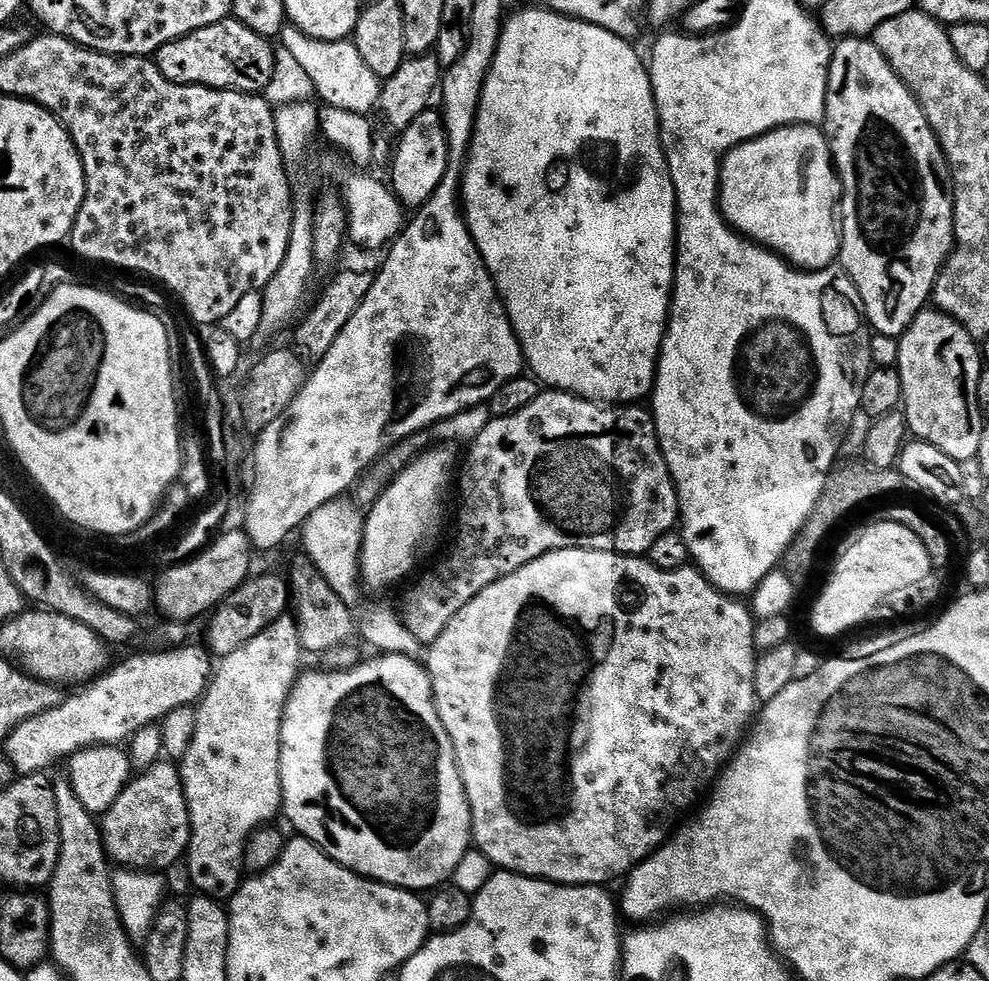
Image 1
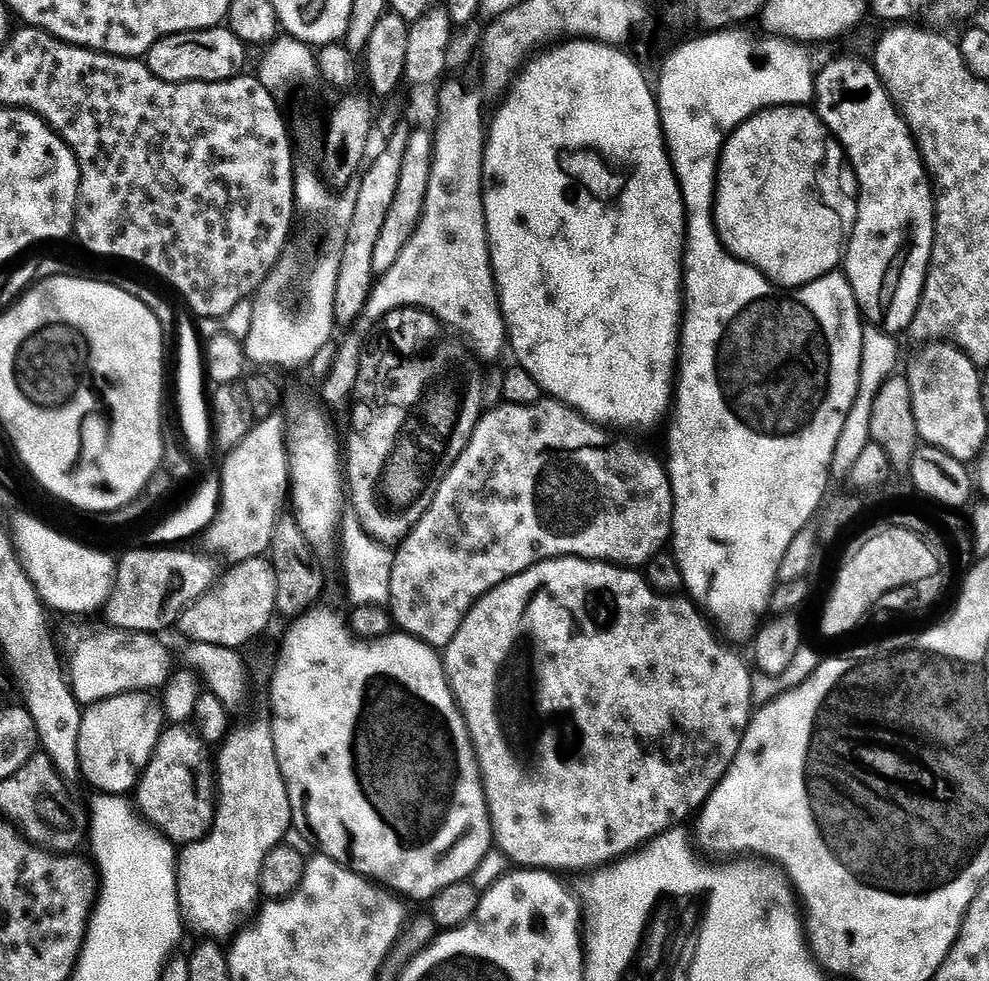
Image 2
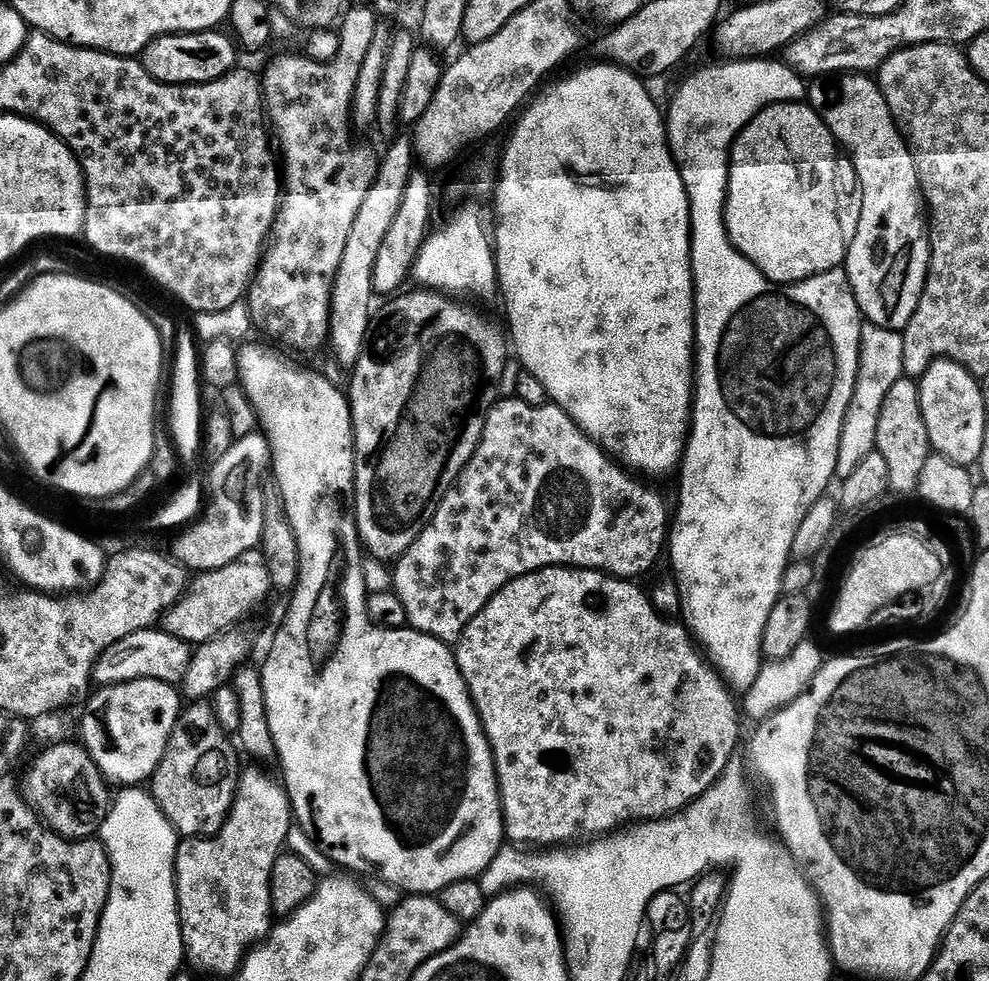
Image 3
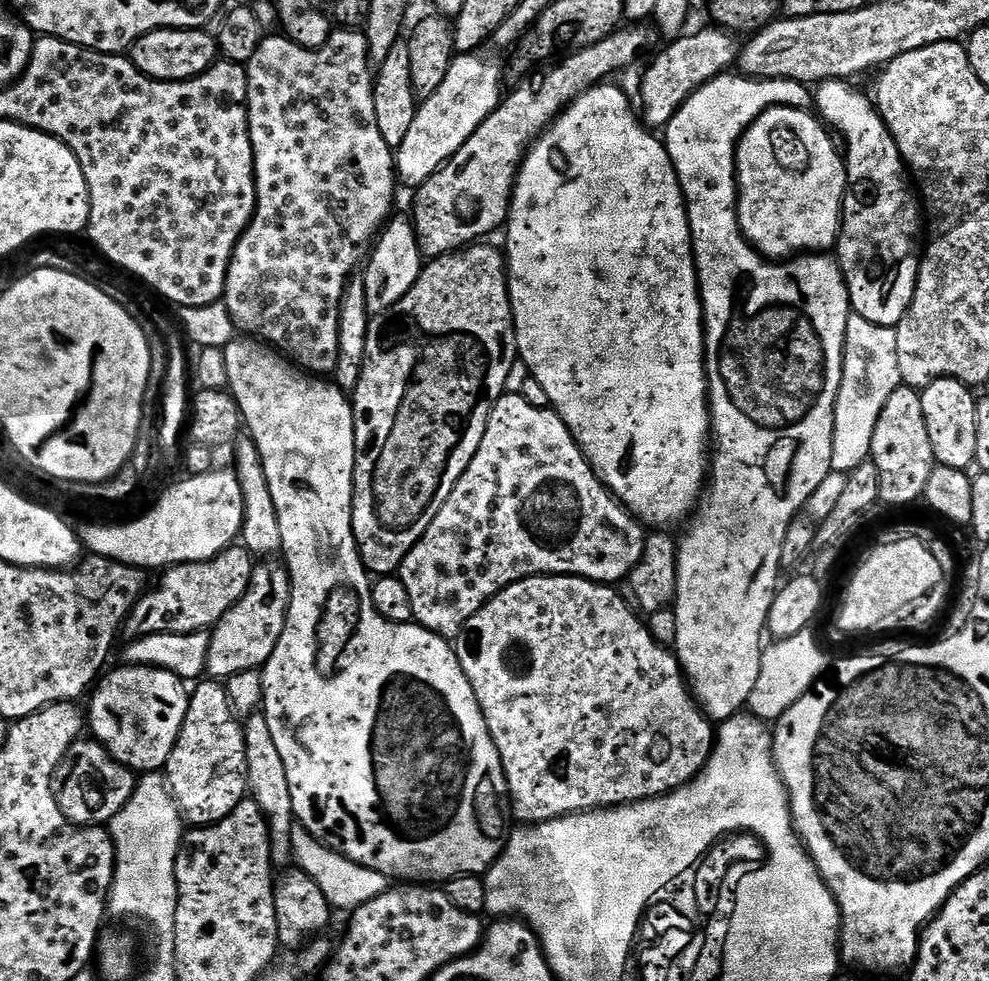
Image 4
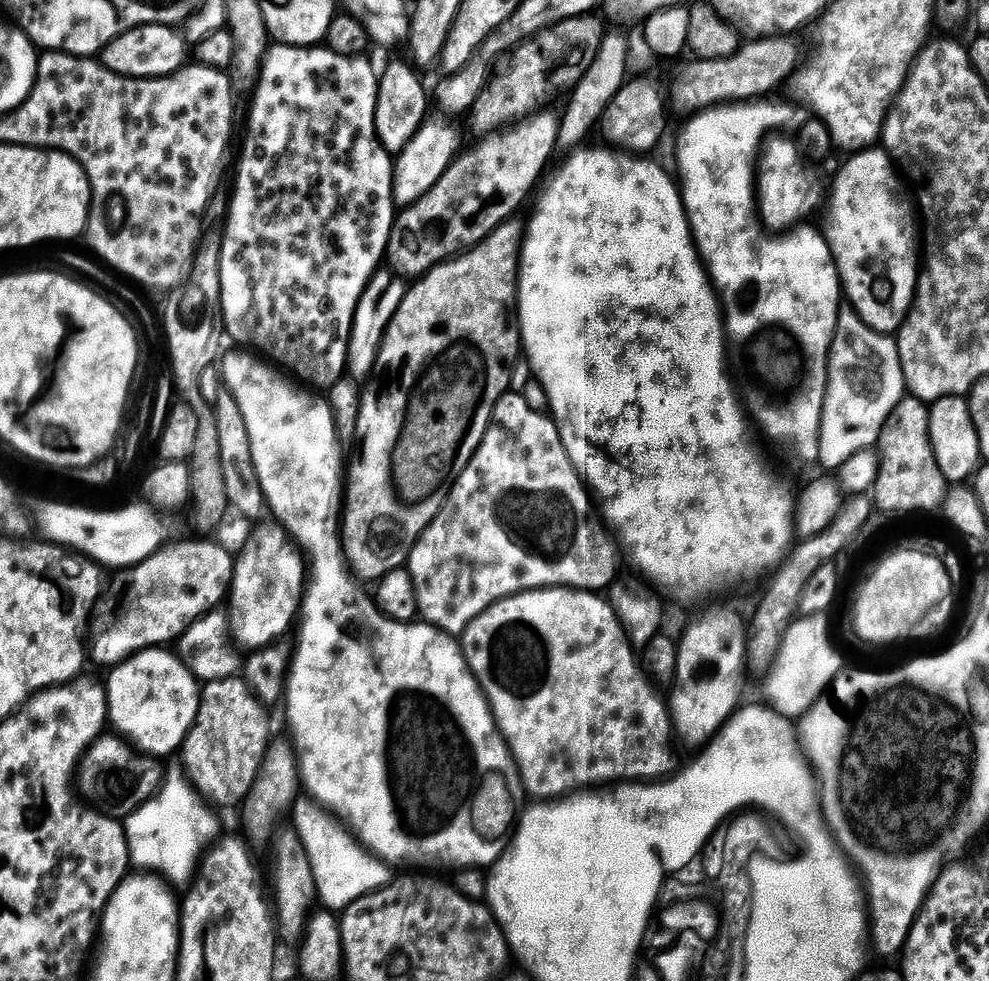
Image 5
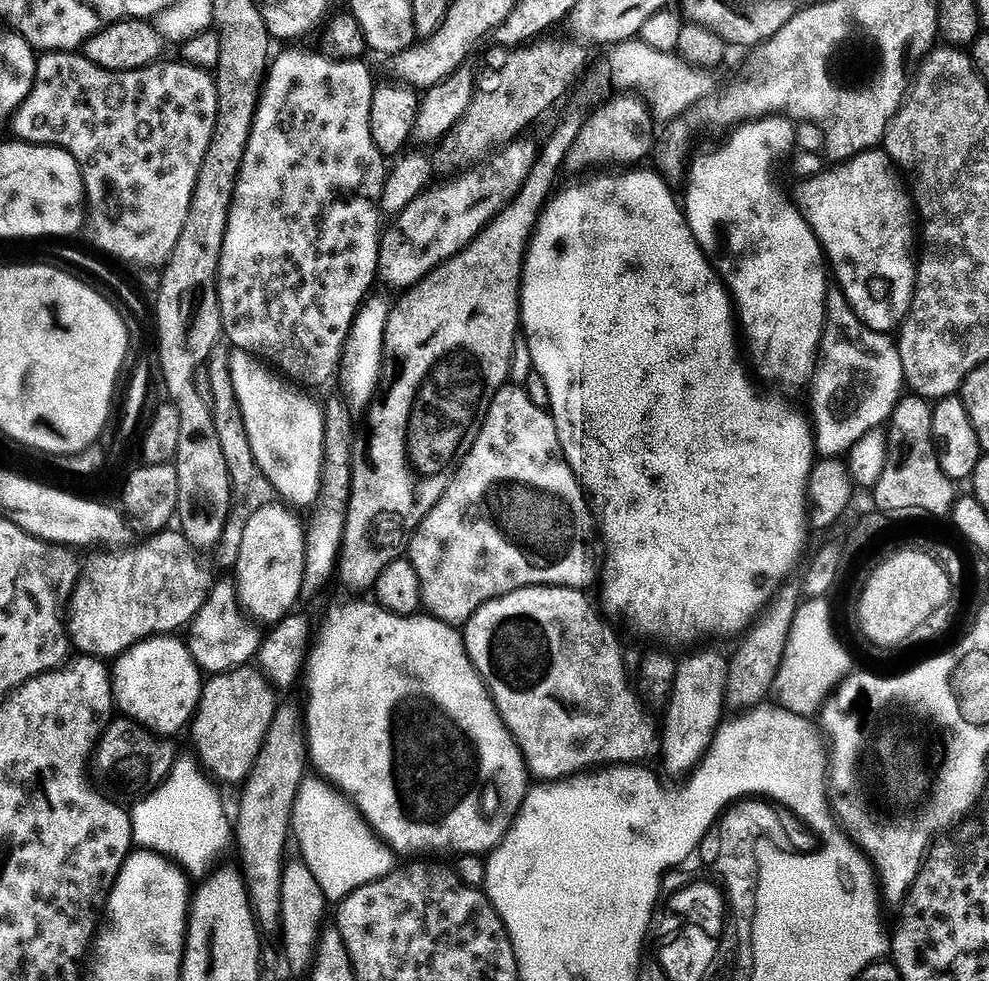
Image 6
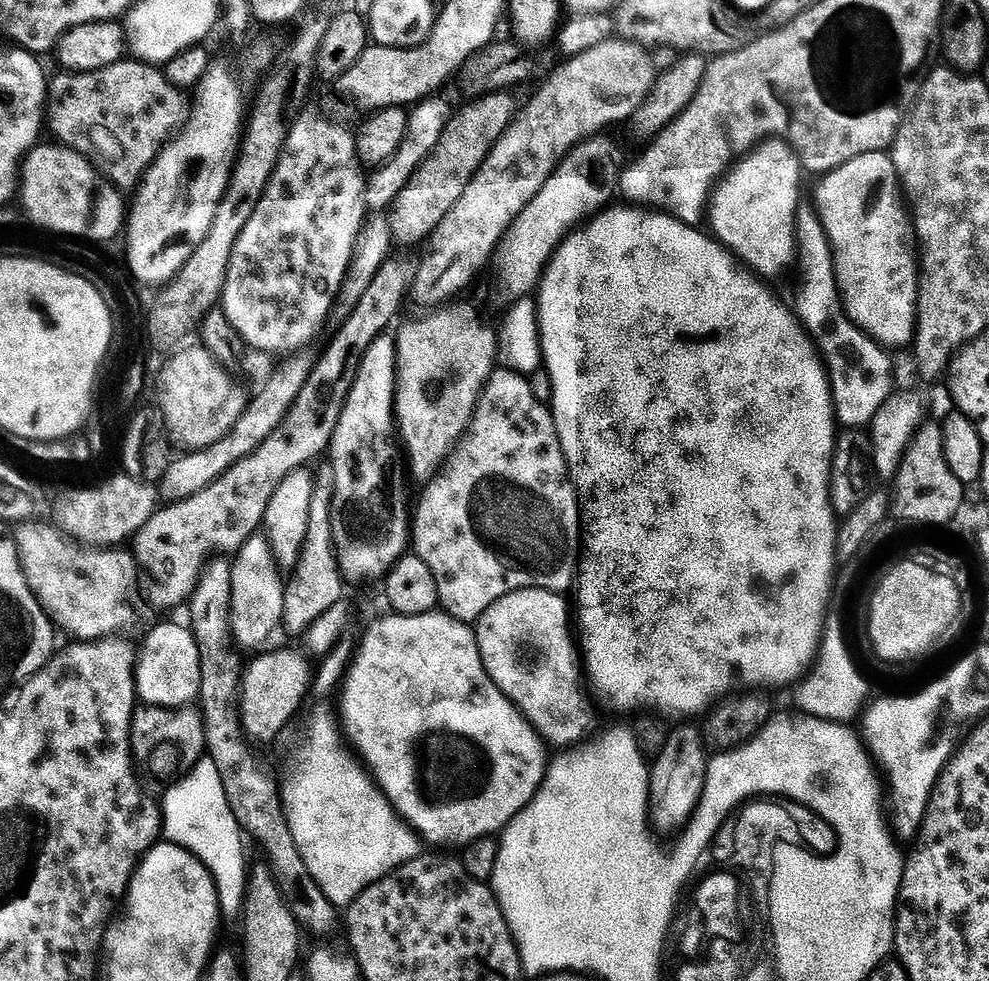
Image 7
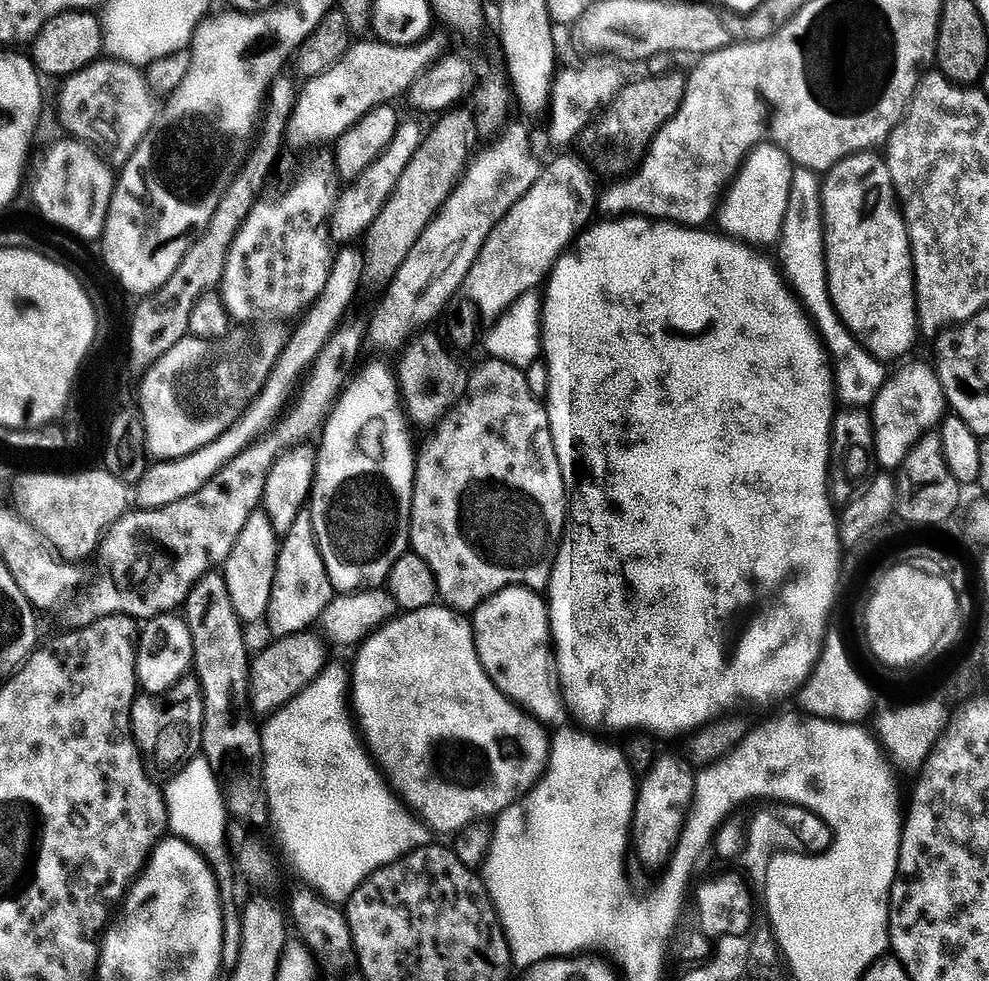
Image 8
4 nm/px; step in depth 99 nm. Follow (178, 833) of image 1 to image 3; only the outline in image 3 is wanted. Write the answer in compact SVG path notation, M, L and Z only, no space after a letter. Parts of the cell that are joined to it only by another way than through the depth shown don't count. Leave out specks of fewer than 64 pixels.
M192 702L181 711L179 720L173 728L165 756L150 779L150 791L153 799L156 800L162 814L172 823L181 837L211 838L226 822L228 812L232 809L232 803L236 797L238 783L237 749L234 744L234 749L232 749L232 744L228 740L231 740L229 733L224 732L216 720L211 703Z

